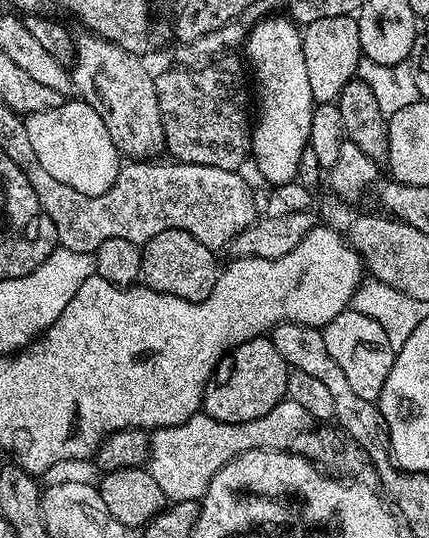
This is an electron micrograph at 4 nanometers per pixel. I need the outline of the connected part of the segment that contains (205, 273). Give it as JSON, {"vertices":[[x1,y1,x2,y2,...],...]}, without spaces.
{"vertices":[[161,230,161,234,149,238,146,244,142,245,142,249,141,280,146,287,161,294,173,294,173,298,185,298,198,304,209,298,221,268,220,265,215,265,216,253,197,242,193,234,185,230]]}

